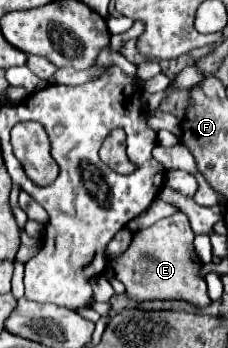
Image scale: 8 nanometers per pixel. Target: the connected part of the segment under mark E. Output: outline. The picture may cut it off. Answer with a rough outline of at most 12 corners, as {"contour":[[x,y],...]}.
{"contour":[[184,214],[136,232],[112,268],[130,300],[210,306]]}

